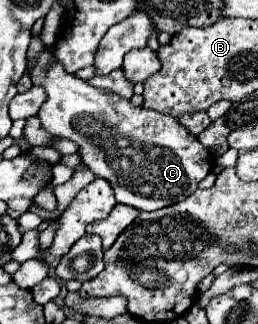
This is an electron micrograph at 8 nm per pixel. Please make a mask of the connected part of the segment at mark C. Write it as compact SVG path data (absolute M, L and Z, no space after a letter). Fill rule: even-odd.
M44 50L38 56L36 66L30 70L30 76L32 76L32 82L40 84L48 94L44 106L38 112L38 118L42 120L44 130L48 130L50 134L58 138L68 138L76 142L82 150L82 162L98 178L104 178L110 182L110 186L114 188L116 200L120 204L126 204L138 210L160 210L164 206L172 206L176 202L186 200L190 194L194 194L198 188L198 182L206 178L206 174L212 170L212 154L208 152L208 148L204 148L196 136L192 136L184 126L180 126L176 118L160 114L156 110L134 106L130 100L114 92L94 88L88 82L78 80L76 76L68 74L62 68L62 64L56 58L52 58L48 50Z

